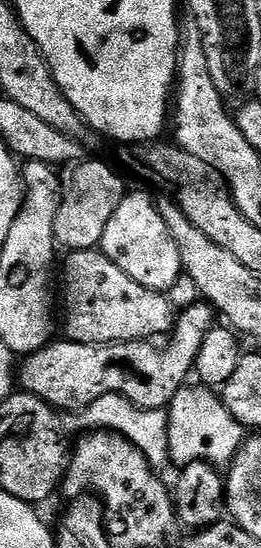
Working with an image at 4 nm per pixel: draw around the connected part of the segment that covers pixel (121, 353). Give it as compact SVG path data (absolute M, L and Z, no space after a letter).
M196 302L182 309L174 317L173 327L169 333L167 345L159 349L155 342L146 340L130 340L124 344L78 344L66 338L56 339L47 344L41 350L30 353L27 360L18 365L17 384L22 391L30 392L32 396L41 398L56 410L62 410L67 414L78 414L88 408L97 398L105 394L117 394L133 402L139 408L166 409L180 390L188 383L187 375L192 375L197 358L197 350L201 350L201 342L205 342L205 334L209 334L211 328L216 327L217 312L207 302Z

